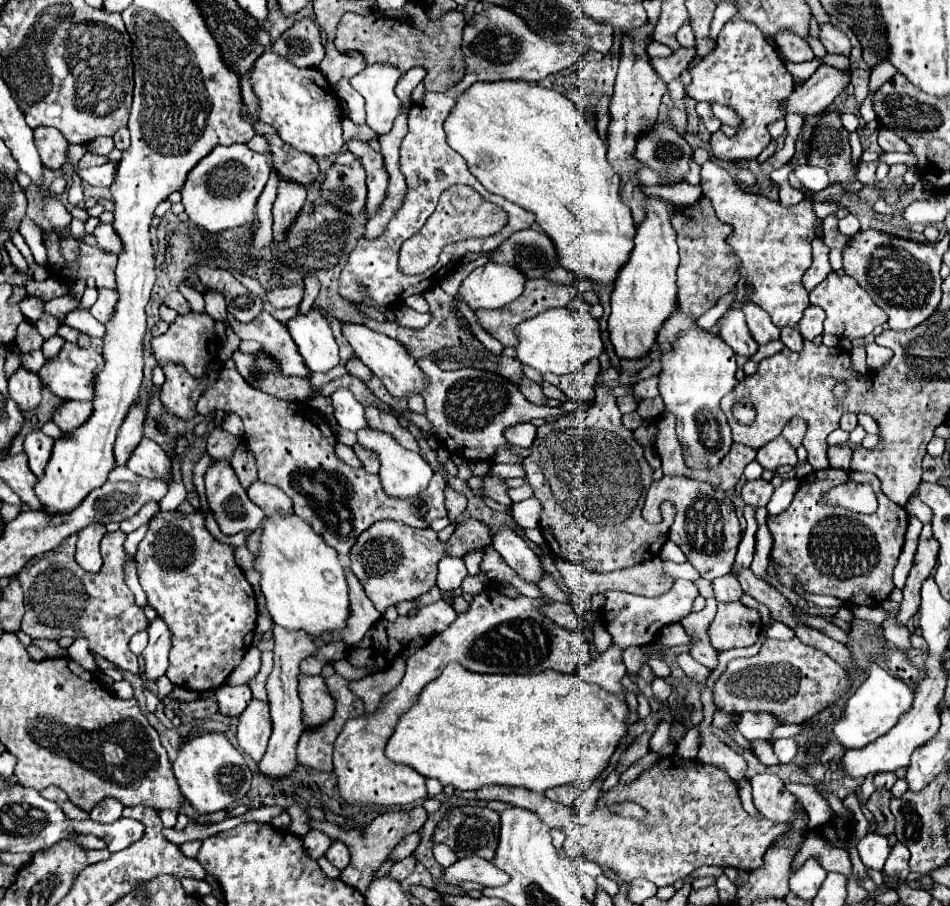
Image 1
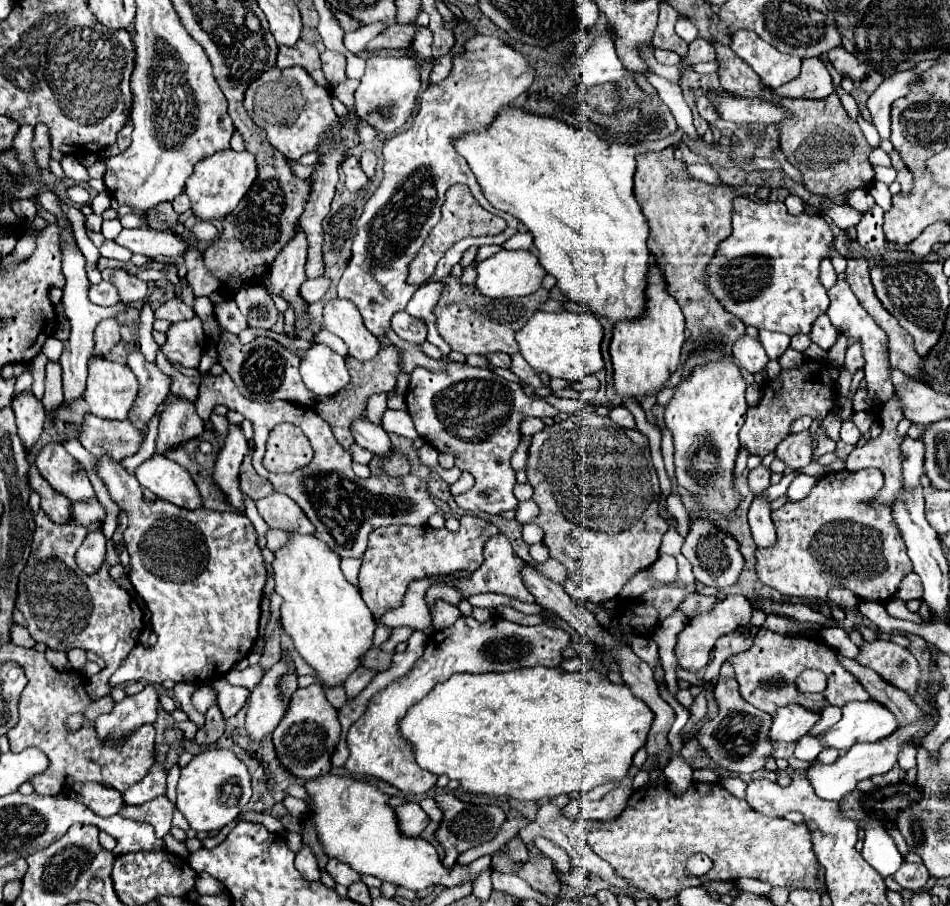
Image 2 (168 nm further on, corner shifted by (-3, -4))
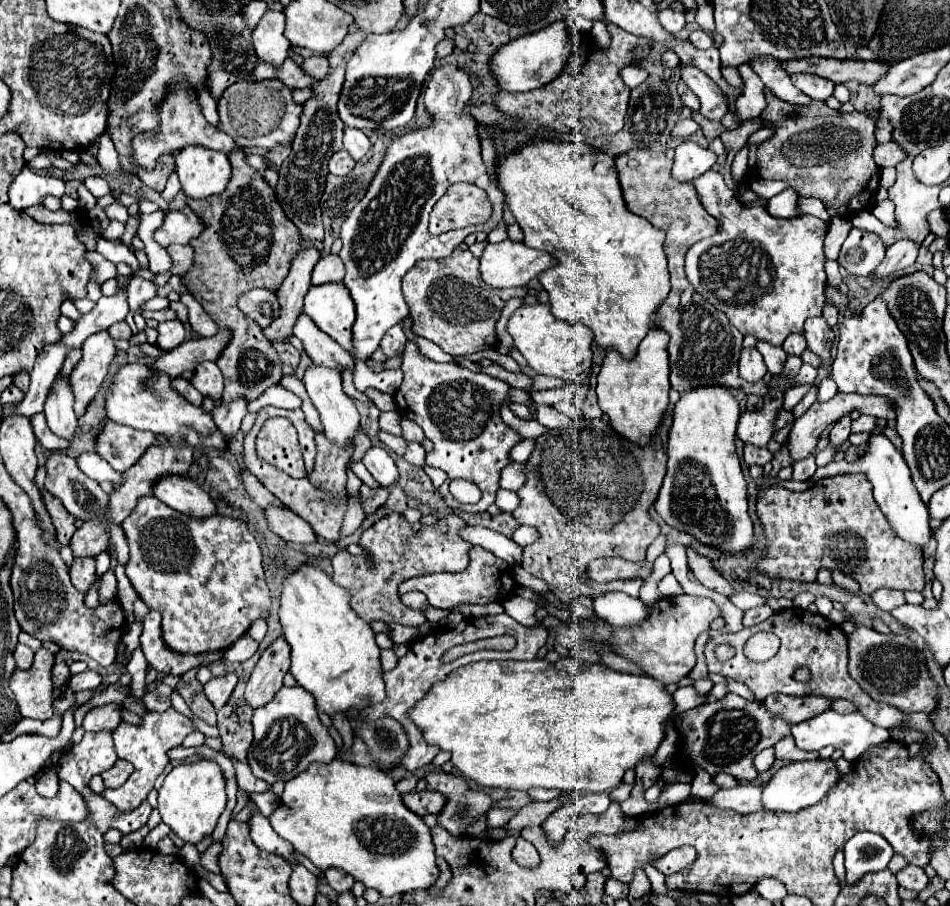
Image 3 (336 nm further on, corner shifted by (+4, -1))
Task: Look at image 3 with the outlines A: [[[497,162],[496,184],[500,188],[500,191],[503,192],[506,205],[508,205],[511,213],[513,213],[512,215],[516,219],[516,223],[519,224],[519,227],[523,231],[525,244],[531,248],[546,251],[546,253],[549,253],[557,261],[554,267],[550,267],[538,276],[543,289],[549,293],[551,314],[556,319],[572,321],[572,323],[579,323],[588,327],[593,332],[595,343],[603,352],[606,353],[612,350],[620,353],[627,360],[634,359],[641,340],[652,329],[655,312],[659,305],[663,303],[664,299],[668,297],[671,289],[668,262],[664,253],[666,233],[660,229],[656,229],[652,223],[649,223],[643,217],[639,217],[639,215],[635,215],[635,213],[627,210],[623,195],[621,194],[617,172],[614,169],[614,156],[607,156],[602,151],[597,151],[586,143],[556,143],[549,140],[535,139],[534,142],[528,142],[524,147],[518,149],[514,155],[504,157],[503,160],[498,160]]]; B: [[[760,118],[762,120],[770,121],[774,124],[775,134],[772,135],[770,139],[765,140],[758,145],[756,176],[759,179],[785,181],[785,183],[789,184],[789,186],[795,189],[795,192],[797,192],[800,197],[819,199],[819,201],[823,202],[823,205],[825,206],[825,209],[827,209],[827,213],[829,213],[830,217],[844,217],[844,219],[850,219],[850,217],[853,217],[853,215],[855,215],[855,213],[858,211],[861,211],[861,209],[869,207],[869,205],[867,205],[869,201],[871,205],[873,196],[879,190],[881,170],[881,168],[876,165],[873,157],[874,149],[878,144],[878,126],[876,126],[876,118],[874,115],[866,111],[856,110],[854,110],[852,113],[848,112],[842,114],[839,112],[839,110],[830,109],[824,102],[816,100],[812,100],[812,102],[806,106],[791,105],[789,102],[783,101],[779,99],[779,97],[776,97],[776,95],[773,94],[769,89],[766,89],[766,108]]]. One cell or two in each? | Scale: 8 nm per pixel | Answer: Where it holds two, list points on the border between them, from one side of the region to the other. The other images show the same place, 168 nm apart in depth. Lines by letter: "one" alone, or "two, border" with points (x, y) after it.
A: one
B: one

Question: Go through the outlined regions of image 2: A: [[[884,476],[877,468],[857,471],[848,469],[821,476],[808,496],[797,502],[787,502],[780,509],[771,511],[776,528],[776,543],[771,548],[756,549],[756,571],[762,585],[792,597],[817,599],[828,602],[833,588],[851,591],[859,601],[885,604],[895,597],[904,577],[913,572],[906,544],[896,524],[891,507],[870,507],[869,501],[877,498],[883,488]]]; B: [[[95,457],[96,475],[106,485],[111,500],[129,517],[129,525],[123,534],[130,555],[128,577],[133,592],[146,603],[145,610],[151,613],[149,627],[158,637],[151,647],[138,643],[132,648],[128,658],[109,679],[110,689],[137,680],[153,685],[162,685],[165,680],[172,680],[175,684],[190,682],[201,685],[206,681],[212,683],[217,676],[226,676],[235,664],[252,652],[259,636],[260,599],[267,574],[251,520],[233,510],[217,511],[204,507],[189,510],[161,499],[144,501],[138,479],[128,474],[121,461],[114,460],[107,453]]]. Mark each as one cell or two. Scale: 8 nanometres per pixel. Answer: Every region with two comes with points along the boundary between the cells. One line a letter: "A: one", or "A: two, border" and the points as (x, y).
A: one
B: one

